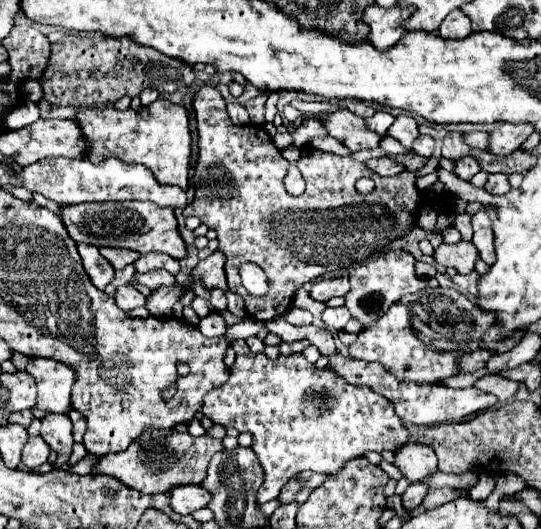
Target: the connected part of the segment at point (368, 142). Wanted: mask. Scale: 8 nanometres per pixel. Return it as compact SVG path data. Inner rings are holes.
M296 99L290 103L296 107L302 115L318 119L328 135L338 139L344 147L348 147L352 153L360 149L374 149L378 147L380 135L366 129L366 123L362 117L356 117L346 107L338 107L332 103L308 103L302 99Z

